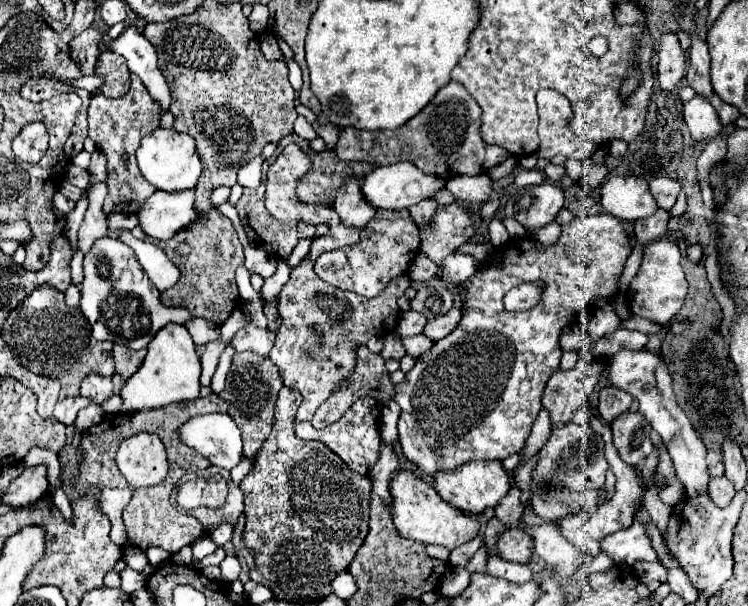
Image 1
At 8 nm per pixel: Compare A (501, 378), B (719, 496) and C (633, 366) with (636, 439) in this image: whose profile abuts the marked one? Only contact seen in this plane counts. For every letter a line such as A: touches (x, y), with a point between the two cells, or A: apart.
A: apart
B: apart
C: touches (644, 417)

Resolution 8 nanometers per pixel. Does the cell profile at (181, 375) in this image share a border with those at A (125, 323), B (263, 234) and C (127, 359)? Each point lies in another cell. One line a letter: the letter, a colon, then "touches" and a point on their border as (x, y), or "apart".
A: touches (160, 329)
B: apart
C: touches (139, 367)

